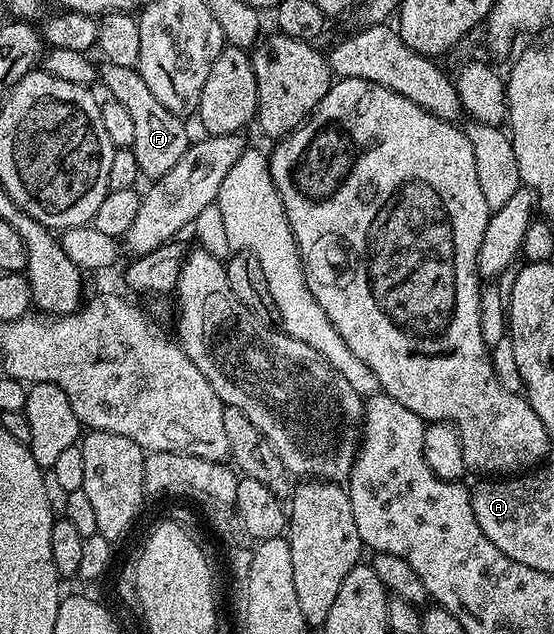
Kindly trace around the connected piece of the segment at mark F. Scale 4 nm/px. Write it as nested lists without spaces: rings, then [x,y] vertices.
[[[106,61],[100,69],[100,85],[107,89],[109,96],[123,105],[132,114],[134,128],[134,147],[136,163],[140,163],[140,174],[143,178],[157,179],[168,175],[176,163],[184,155],[184,151],[192,144],[192,136],[179,114],[168,111],[156,95],[148,88],[148,83],[138,74],[135,67],[120,67],[116,63]]]

